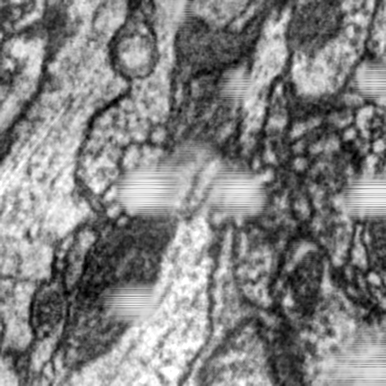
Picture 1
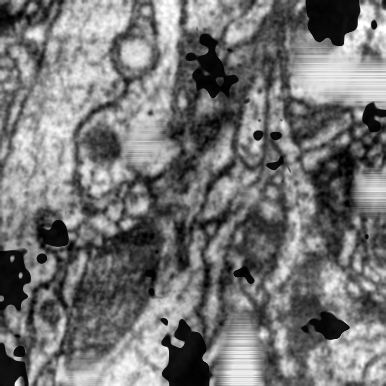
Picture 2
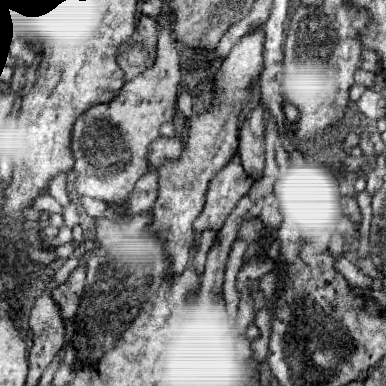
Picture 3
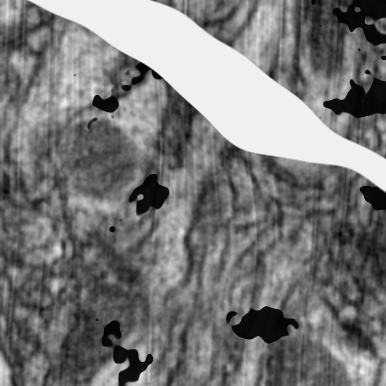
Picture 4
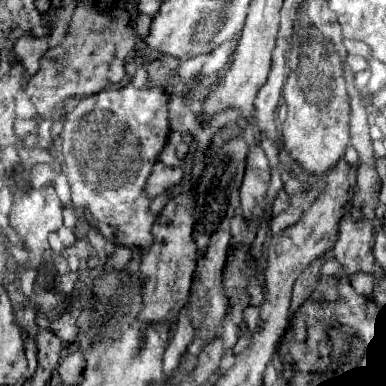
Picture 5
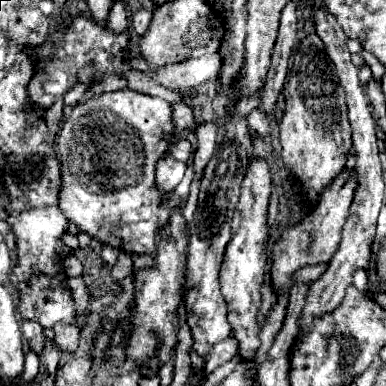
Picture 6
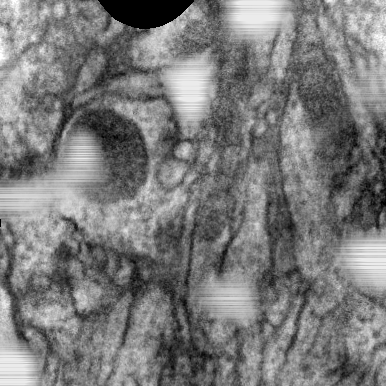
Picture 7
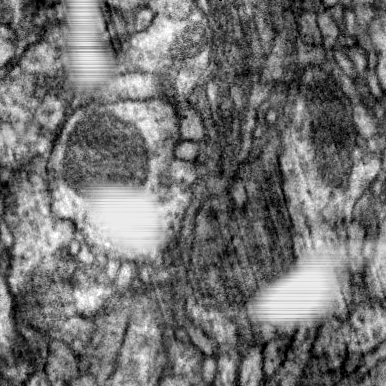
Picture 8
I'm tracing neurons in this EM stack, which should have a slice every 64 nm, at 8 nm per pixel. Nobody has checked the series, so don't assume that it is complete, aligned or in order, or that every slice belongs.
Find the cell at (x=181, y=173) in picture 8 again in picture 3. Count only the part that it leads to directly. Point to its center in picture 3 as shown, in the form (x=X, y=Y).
(x=144, y=196)

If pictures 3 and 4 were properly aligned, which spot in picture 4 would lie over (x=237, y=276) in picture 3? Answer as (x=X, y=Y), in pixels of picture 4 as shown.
(x=232, y=286)

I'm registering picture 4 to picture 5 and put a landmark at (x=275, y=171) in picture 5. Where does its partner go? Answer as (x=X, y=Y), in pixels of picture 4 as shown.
(x=265, y=190)

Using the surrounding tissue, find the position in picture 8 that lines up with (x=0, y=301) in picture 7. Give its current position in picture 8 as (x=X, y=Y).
(x=0, y=301)

